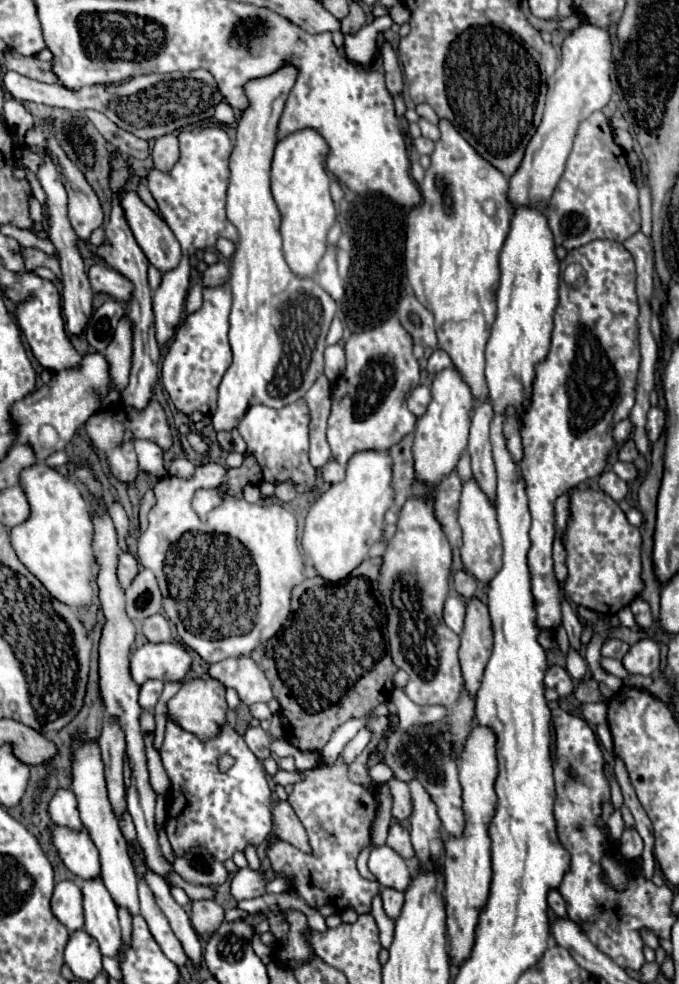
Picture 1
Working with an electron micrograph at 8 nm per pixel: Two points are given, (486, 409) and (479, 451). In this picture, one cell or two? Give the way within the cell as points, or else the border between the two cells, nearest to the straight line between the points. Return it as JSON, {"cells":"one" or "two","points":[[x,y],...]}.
{"cells":"one","points":[[483,428]]}

